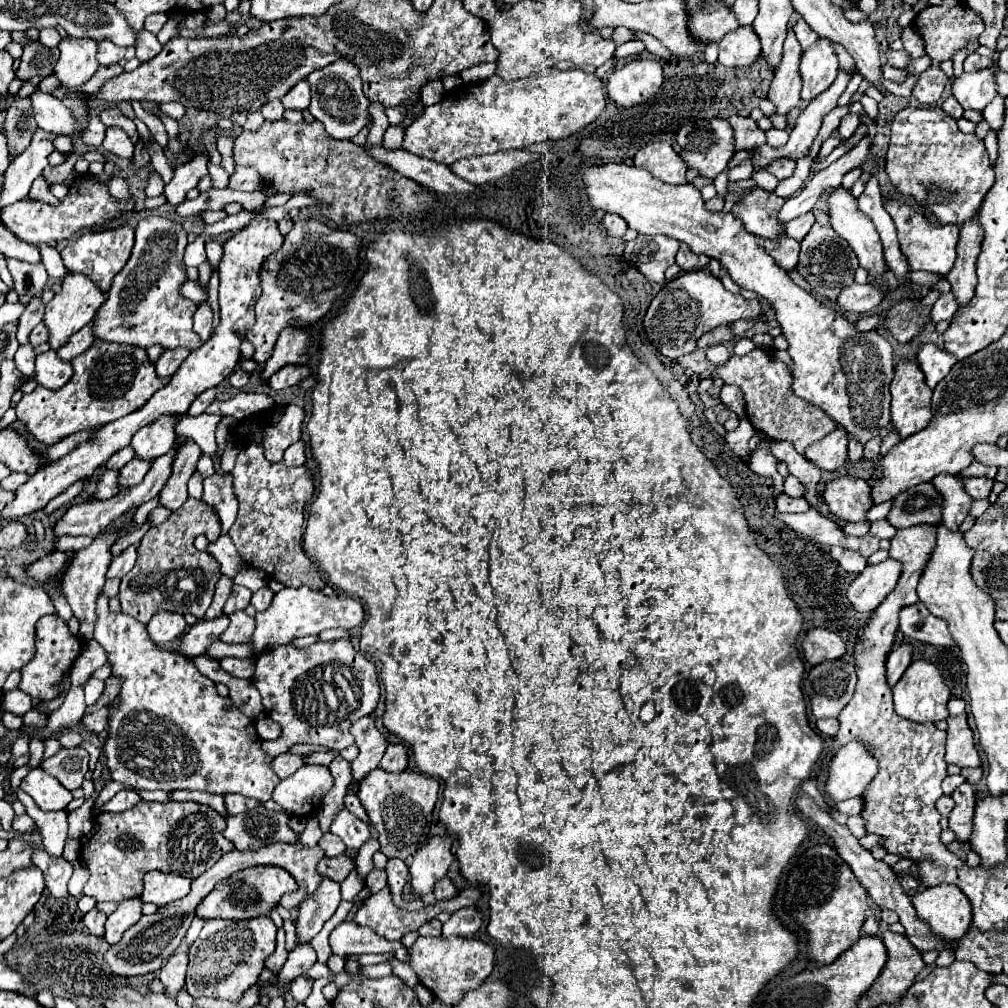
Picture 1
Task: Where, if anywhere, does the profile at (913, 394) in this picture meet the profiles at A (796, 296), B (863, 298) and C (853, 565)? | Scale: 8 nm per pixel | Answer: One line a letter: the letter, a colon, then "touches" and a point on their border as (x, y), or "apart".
A: touches (890, 397)
B: apart
C: apart

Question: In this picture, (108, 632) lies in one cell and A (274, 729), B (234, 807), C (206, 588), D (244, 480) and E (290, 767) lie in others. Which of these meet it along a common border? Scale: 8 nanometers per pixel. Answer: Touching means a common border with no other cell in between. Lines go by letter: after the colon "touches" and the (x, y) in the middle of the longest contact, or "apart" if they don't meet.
A: touches (257, 731)
B: touches (242, 794)
C: touches (133, 618)
D: apart
E: touches (274, 770)

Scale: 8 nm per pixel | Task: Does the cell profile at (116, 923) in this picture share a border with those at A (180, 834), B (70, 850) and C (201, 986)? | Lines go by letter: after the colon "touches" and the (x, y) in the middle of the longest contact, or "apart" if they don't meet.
A: touches (129, 898)
B: apart
C: apart

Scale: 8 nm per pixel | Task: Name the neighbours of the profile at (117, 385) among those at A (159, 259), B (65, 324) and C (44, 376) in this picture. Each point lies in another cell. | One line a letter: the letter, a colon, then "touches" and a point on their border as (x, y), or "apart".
A: touches (121, 342)
B: apart
C: touches (63, 385)

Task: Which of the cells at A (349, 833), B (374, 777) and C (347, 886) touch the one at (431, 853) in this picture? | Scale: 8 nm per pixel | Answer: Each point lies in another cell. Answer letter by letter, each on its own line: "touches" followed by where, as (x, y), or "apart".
A: apart
B: touches (417, 850)
C: apart

